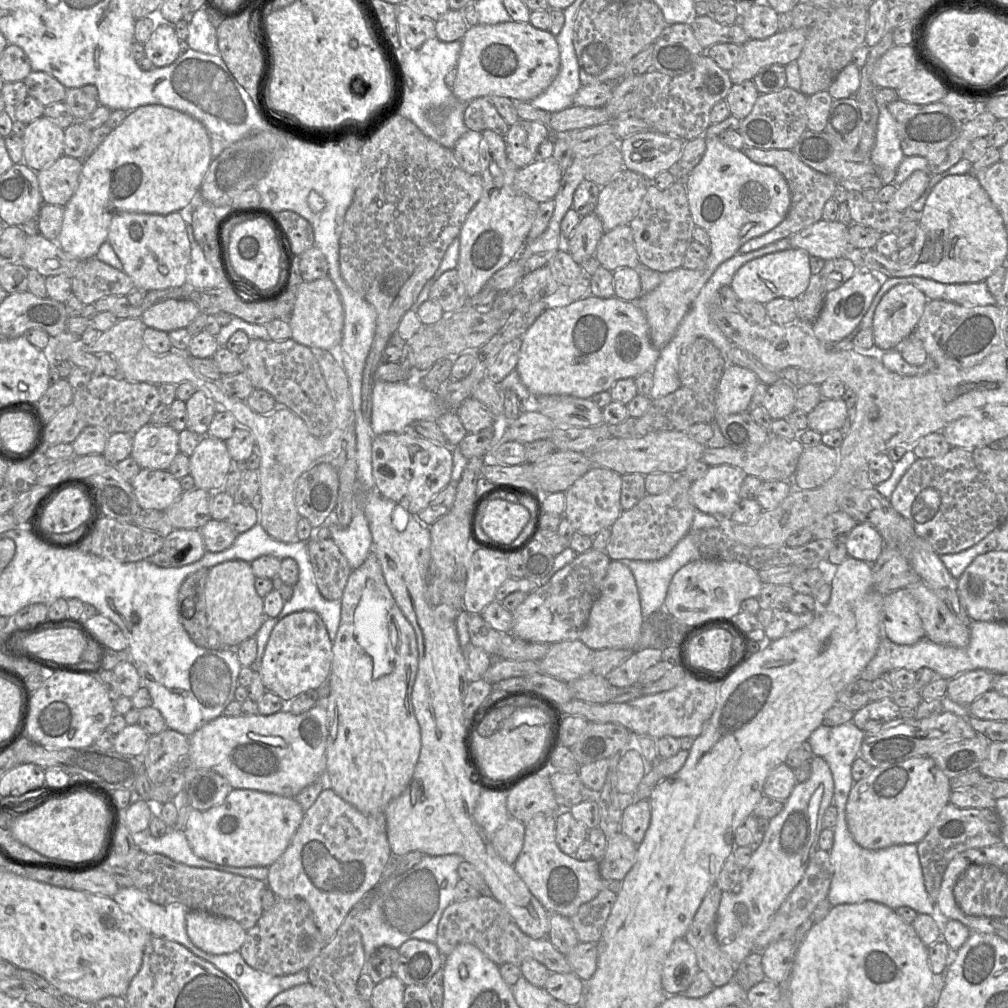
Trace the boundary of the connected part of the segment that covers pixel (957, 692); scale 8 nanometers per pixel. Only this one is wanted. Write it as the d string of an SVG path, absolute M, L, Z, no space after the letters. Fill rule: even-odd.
M983 670L962 673L948 681L946 697L961 705L969 705L981 695L992 690L996 674Z

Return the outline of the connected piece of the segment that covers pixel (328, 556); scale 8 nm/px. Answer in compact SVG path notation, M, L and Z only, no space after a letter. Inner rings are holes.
M332 538L307 541L309 559L320 594L327 600L340 600L352 569Z

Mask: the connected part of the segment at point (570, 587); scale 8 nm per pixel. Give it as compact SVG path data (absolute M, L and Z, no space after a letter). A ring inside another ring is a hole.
M593 548L578 554L572 562L554 572L544 585L527 594L525 601L512 613L512 633L525 641L548 645L579 639L592 606L600 594L610 561L605 551L598 551Z

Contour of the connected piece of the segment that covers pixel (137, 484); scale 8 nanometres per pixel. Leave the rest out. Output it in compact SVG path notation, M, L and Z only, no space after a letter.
M141 469L130 483L144 511L165 511L184 492L180 480L167 470Z

